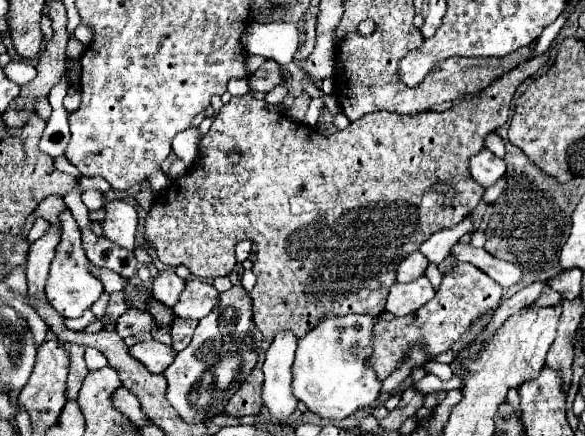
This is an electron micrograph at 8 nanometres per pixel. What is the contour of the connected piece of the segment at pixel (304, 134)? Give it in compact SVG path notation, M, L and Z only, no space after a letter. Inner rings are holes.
M550 52L530 58L502 74L490 84L490 88L484 88L478 96L466 100L466 110L458 106L444 112L418 114L382 110L362 116L332 136L322 136L306 124L298 124L288 116L274 112L264 104L264 100L252 98L252 94L232 98L222 106L208 134L200 140L204 156L196 158L184 178L170 184L170 192L166 192L166 196L154 200L146 218L144 234L160 262L166 266L184 264L194 276L204 280L214 280L232 272L236 264L235 247L240 240L252 240L256 246L254 268L258 282L248 294L252 298L254 324L264 334L262 354L258 356L254 370L226 404L226 414L240 418L248 414L256 416L260 412L262 360L280 330L290 330L298 340L302 340L302 336L324 318L348 314L378 318L384 312L386 296L390 286L396 282L396 270L402 258L416 252L432 232L458 224L480 202L484 188L470 176L468 158L482 150L488 132L504 126L516 88L546 64L548 54ZM230 150L242 152L240 164L228 164L226 156ZM442 182L454 190L452 196L444 196L436 190Z

